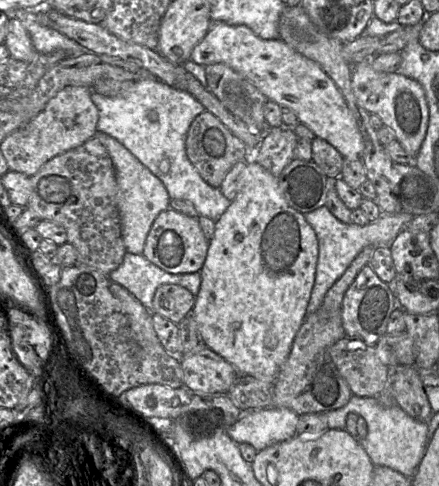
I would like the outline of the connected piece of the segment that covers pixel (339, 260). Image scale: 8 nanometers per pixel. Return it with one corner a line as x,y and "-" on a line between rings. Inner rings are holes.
326,205
305,213
304,216
316,234
319,248
315,283
307,306
307,315
320,308
328,290
344,274
352,261
365,247
386,246
390,248
398,234
416,217
409,213
384,213
378,219
360,226
354,223
346,224
339,221

